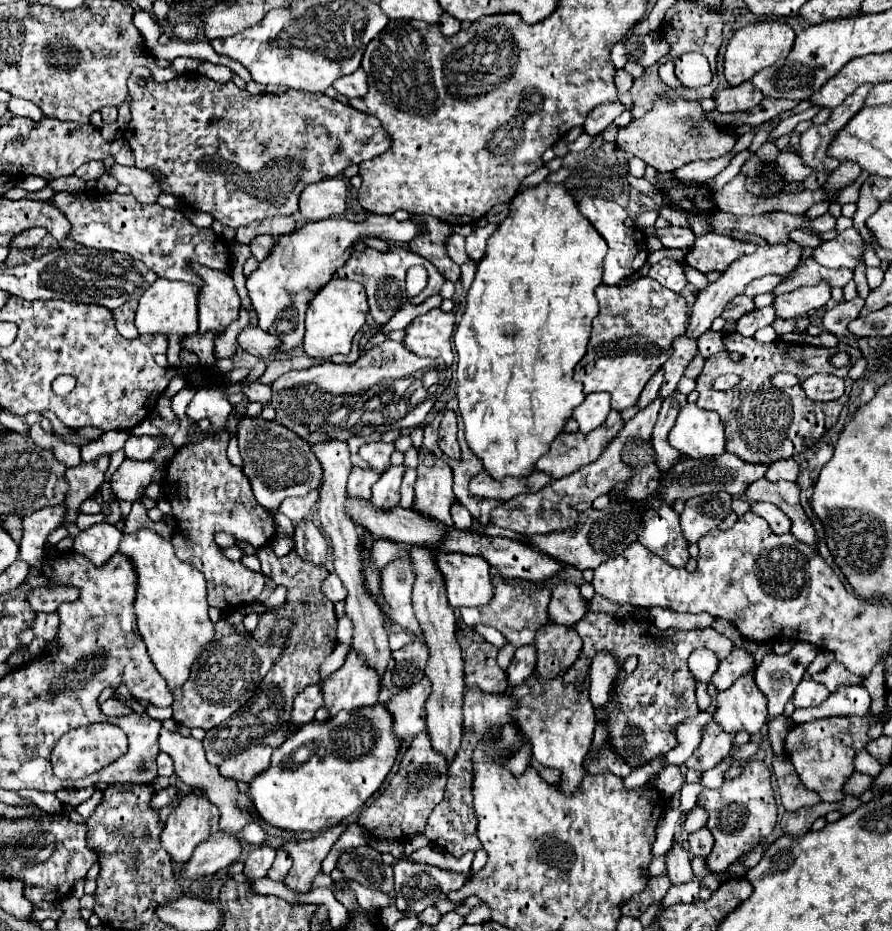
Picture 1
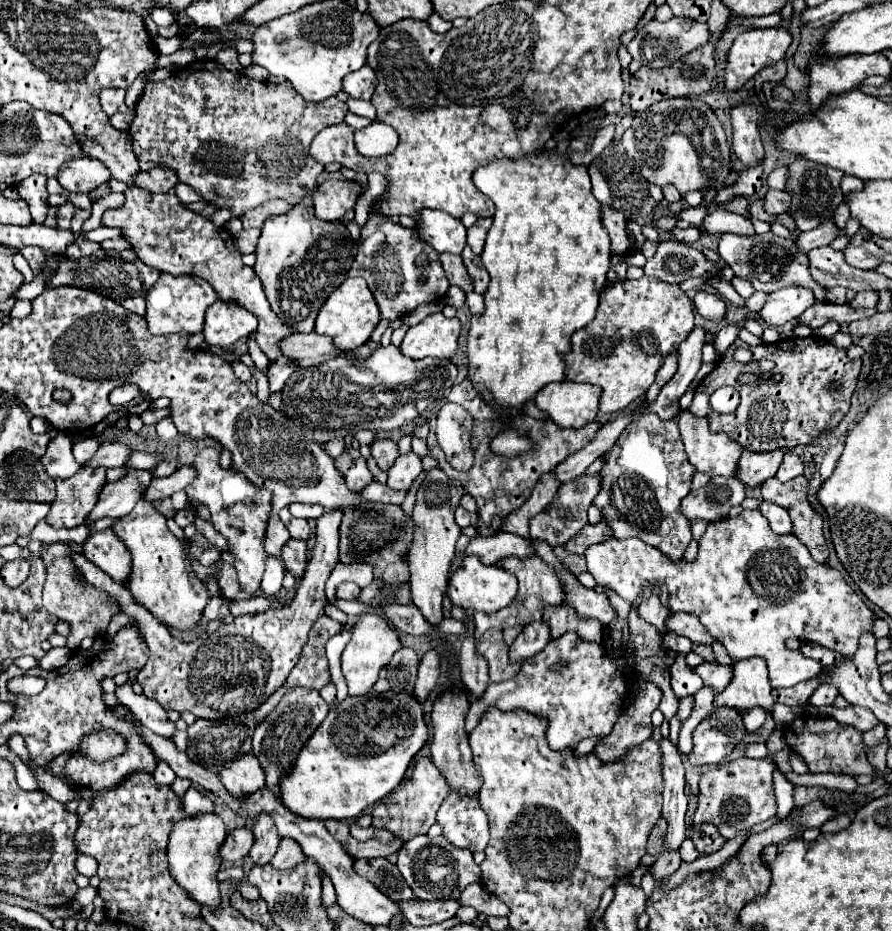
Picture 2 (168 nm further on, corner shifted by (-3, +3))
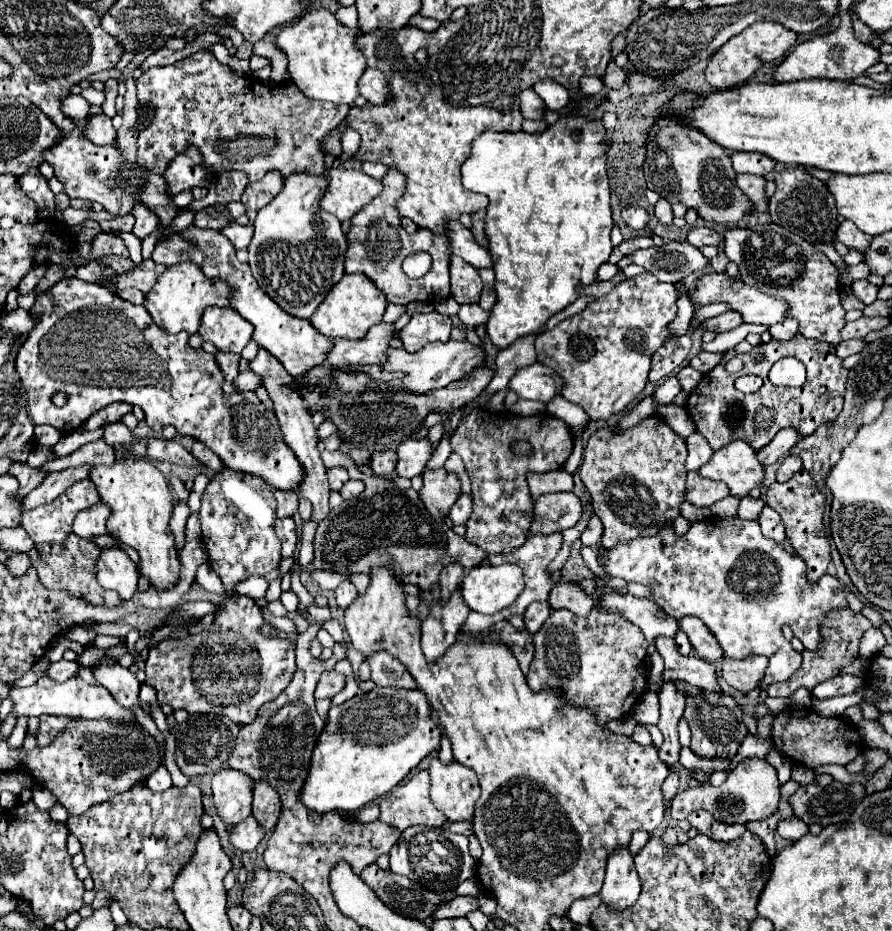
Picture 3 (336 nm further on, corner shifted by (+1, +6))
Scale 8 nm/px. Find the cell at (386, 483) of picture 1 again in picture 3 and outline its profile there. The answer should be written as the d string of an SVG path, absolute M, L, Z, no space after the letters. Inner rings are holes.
M404 440L396 450L396 454L398 454L396 476L414 478L414 476L422 474L432 452L434 452L434 448L428 440Z

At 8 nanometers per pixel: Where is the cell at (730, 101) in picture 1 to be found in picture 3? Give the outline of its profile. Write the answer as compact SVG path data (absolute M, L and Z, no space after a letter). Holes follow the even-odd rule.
M734 152L732 154L732 166L736 172L746 172L746 174L760 174L766 176L774 170L774 160L768 156L762 156L760 152Z

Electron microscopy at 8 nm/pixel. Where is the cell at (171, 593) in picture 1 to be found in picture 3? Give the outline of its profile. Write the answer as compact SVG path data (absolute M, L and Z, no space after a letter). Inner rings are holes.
M126 458L124 462L116 460L116 464L112 466L94 466L90 480L96 484L102 502L112 508L112 514L106 522L108 534L120 538L124 544L132 546L140 554L140 576L148 578L150 586L156 592L174 588L180 578L178 550L174 544L174 534L168 526L174 496L162 472L144 460Z

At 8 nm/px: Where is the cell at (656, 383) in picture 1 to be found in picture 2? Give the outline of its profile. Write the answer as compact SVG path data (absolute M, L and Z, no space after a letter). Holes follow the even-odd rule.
M648 411L628 425L612 451L602 455L602 487L594 497L594 505L602 511L602 521L612 529L614 539L638 537L640 541L660 549L666 557L682 559L692 535L690 523L682 515L680 501L690 491L690 481L696 469L686 459L678 427L676 437L670 437L670 427L674 427L674 423L662 425L658 415ZM660 427L666 429L666 435L658 433Z

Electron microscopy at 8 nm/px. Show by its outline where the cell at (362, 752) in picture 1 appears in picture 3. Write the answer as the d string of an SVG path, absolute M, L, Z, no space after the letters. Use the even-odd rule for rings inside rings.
M374 688L360 692L340 706L332 706L328 712L328 724L316 740L310 770L300 792L300 802L316 812L344 810L356 812L374 798L390 792L418 762L430 752L440 748L440 730L430 718L426 696L420 690L398 690L398 688Z

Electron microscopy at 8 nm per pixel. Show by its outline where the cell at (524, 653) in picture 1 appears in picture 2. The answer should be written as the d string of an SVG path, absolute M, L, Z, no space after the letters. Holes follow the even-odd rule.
M544 621L528 623L524 631L516 637L516 641L510 645L510 659L524 661L530 655L536 655L538 651L542 651L548 641L550 641L550 627Z

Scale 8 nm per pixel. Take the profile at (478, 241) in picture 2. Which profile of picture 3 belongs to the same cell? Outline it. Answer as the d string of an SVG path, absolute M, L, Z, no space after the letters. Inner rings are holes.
M478 210L472 214L472 234L476 238L476 242L486 248L486 236L484 236L484 216L486 216L486 210Z

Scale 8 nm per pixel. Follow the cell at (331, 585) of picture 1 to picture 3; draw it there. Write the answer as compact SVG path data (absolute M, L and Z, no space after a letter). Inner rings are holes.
M342 582L342 584L334 590L334 594L336 594L336 602L338 602L340 608L348 608L348 606L354 602L354 598L358 596L356 586L354 586L352 582Z

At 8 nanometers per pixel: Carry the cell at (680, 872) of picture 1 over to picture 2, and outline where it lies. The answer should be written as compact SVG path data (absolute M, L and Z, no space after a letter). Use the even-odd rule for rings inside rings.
M670 739L660 741L662 751L662 777L664 777L664 789L662 789L662 817L668 821L668 843L666 851L680 849L684 835L684 817L688 809L688 797L684 795L684 765L682 755L678 749L670 743Z

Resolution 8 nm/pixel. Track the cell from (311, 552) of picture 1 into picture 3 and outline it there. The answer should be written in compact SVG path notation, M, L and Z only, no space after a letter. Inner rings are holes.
M274 492L276 496L276 518L292 518L298 508L298 494L296 492Z

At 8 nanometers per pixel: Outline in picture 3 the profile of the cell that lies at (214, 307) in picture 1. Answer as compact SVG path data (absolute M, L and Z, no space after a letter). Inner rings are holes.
M206 308L200 324L200 336L214 344L222 352L236 352L240 354L242 348L250 342L252 324L242 320L234 308Z

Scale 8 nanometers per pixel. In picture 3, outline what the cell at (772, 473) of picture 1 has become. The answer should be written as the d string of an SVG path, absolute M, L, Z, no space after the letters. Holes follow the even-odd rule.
M786 456L784 458L784 462L780 464L780 468L778 468L778 472L776 472L776 480L778 482L786 482L786 480L790 480L798 470L802 470L802 460L798 458L798 456Z

